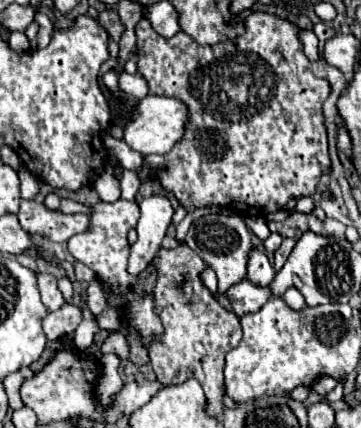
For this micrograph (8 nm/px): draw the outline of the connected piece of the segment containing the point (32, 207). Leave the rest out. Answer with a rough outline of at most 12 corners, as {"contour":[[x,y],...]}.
{"contour":[[22,201],[16,217],[28,233],[68,241],[90,227],[90,215],[48,211]]}

